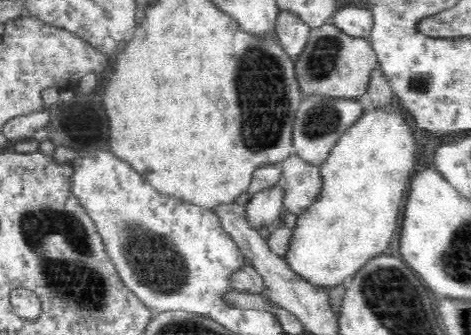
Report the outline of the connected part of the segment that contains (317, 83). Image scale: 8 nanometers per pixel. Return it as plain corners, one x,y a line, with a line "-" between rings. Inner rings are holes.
332,16
323,26
311,28
310,37
302,55
294,60
295,76
301,88
302,96
322,94
331,98
362,98
370,83
371,71
377,65
377,55
365,38
355,38
333,26

